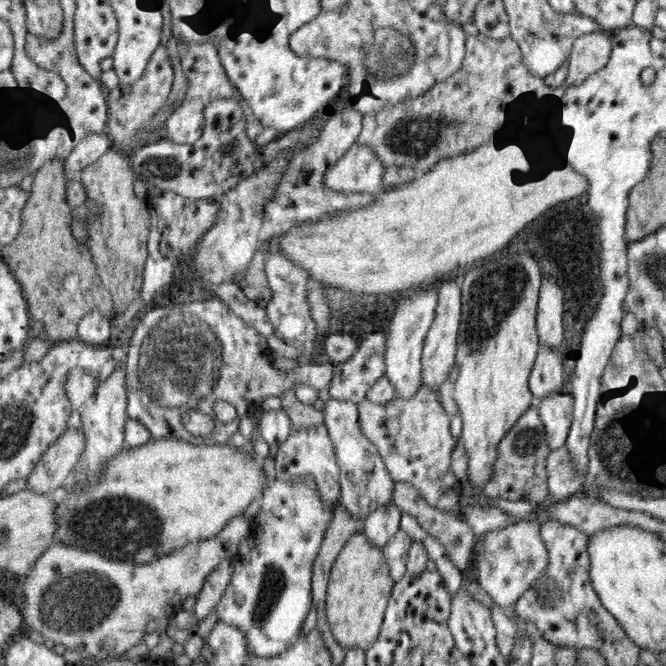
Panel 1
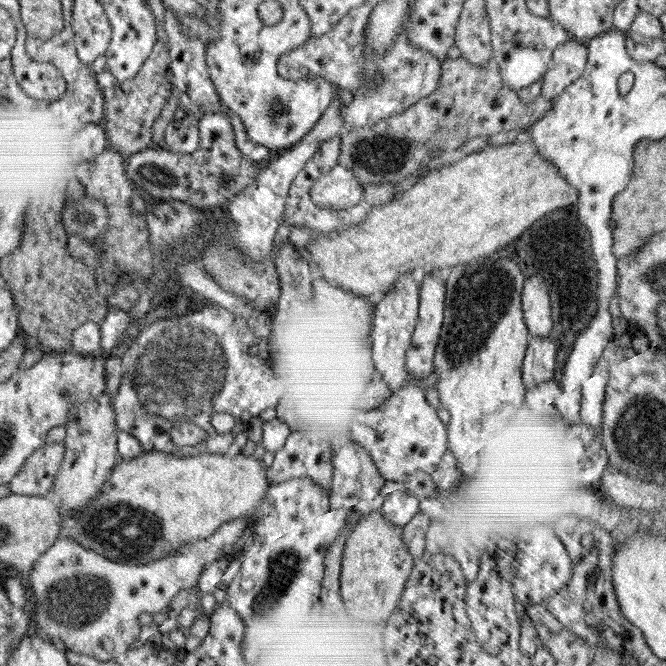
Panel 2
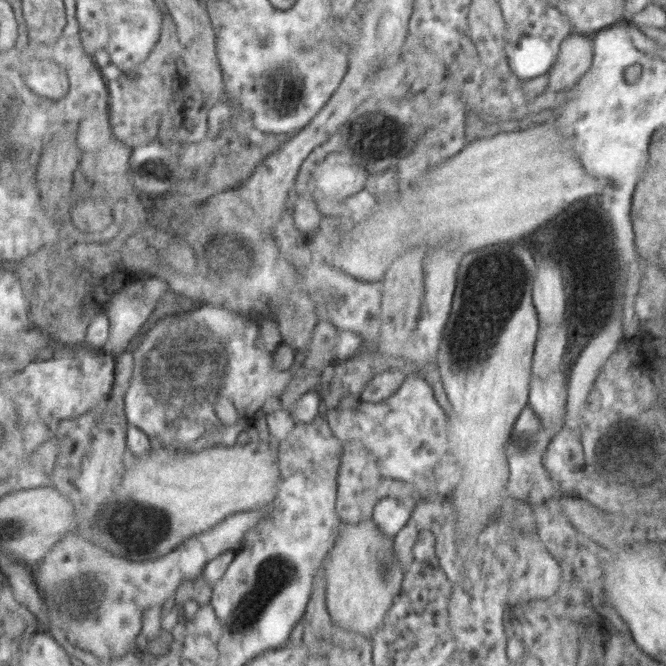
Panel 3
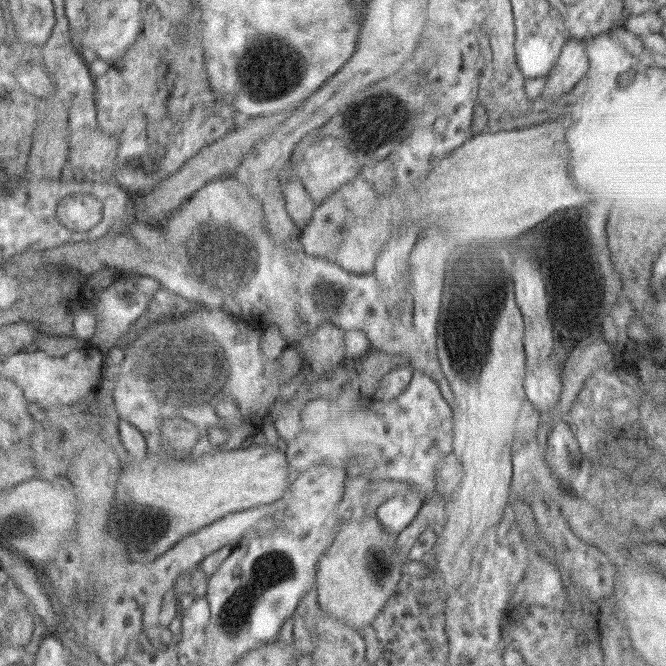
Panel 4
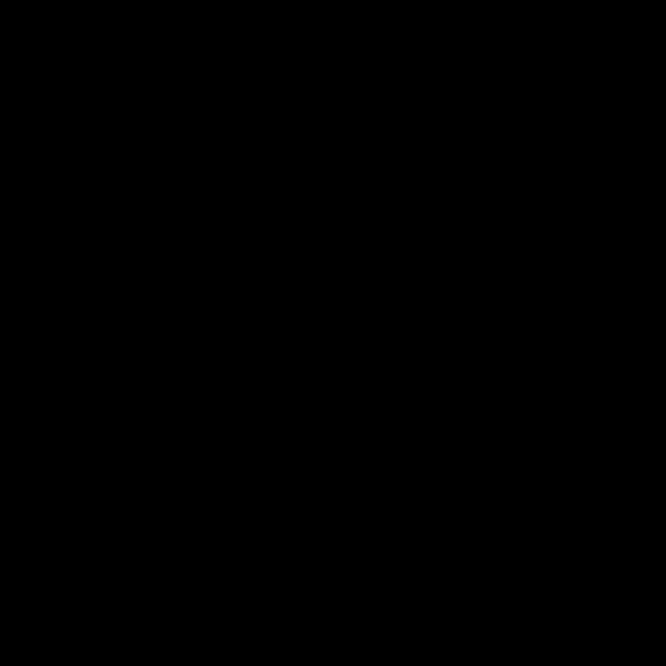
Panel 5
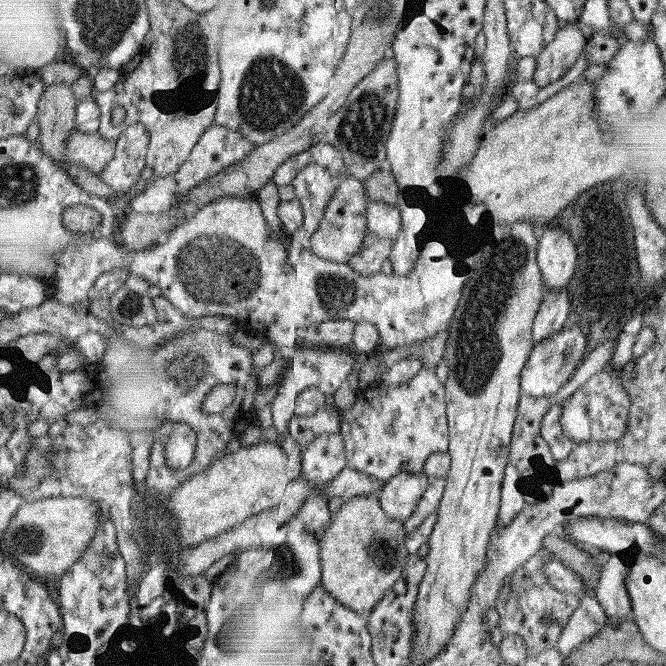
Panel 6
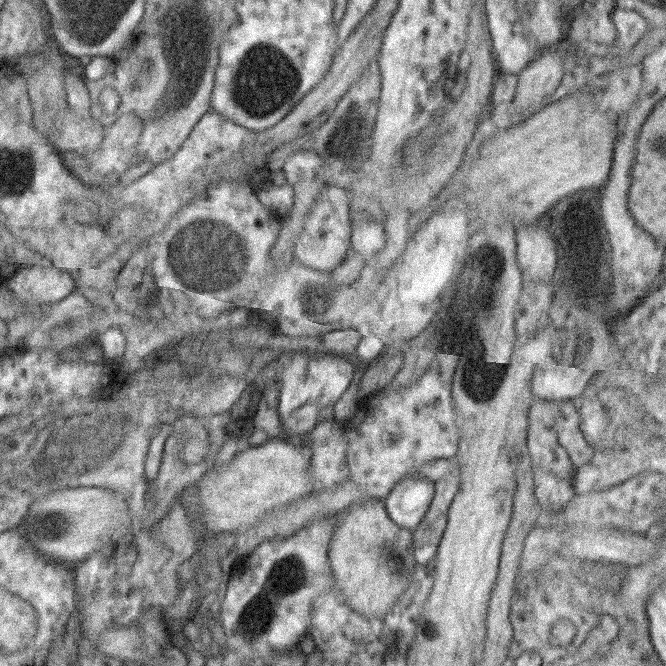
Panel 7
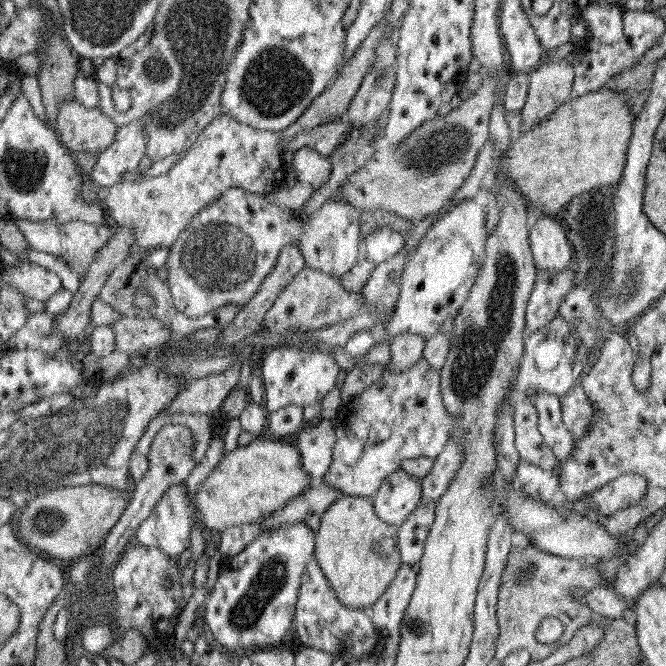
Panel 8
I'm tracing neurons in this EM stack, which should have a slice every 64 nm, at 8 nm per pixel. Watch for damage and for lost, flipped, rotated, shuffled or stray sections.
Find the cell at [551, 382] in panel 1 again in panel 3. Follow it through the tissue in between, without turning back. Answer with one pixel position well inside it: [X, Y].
[552, 344]

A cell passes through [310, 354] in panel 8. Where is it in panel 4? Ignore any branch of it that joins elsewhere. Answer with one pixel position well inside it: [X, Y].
[289, 425]

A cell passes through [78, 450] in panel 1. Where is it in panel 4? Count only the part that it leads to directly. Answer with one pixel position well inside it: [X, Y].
[15, 467]

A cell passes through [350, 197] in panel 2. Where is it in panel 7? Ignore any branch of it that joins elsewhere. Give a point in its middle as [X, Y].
[305, 170]

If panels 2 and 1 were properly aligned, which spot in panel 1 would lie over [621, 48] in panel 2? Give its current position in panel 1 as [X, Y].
[642, 43]

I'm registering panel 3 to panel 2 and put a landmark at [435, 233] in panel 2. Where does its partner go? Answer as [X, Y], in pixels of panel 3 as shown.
[444, 219]

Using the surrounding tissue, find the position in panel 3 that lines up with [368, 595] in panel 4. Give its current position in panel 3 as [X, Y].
[373, 596]

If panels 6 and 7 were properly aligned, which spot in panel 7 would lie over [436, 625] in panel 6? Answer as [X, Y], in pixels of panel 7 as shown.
[449, 637]

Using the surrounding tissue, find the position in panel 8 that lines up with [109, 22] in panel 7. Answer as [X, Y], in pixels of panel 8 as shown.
[122, 24]

